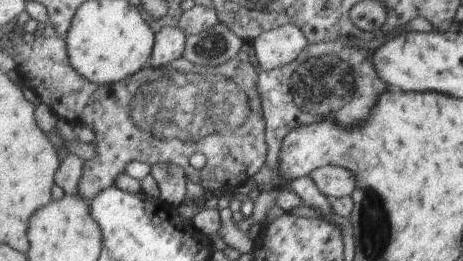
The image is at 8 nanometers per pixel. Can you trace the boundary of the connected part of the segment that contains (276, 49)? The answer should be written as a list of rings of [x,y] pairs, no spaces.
[[[292,23],[266,30],[252,42],[262,71],[284,68],[296,61],[309,44],[309,38],[302,29]]]

